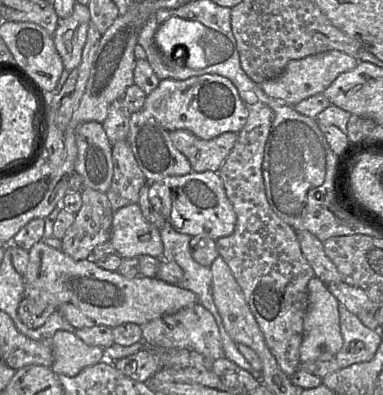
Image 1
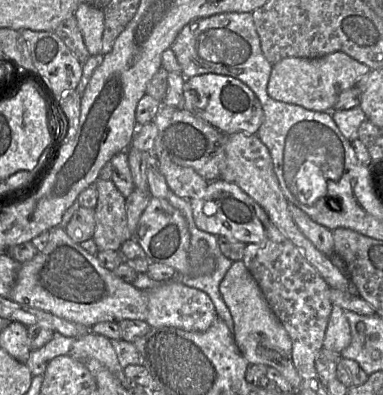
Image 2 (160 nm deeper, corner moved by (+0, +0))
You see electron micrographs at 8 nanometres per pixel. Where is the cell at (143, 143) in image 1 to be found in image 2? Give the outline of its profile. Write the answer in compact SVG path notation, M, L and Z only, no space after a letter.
M157 157L157 168L165 177L171 192L178 197L188 199L203 192L209 181L202 178L194 169L180 166L165 157Z

